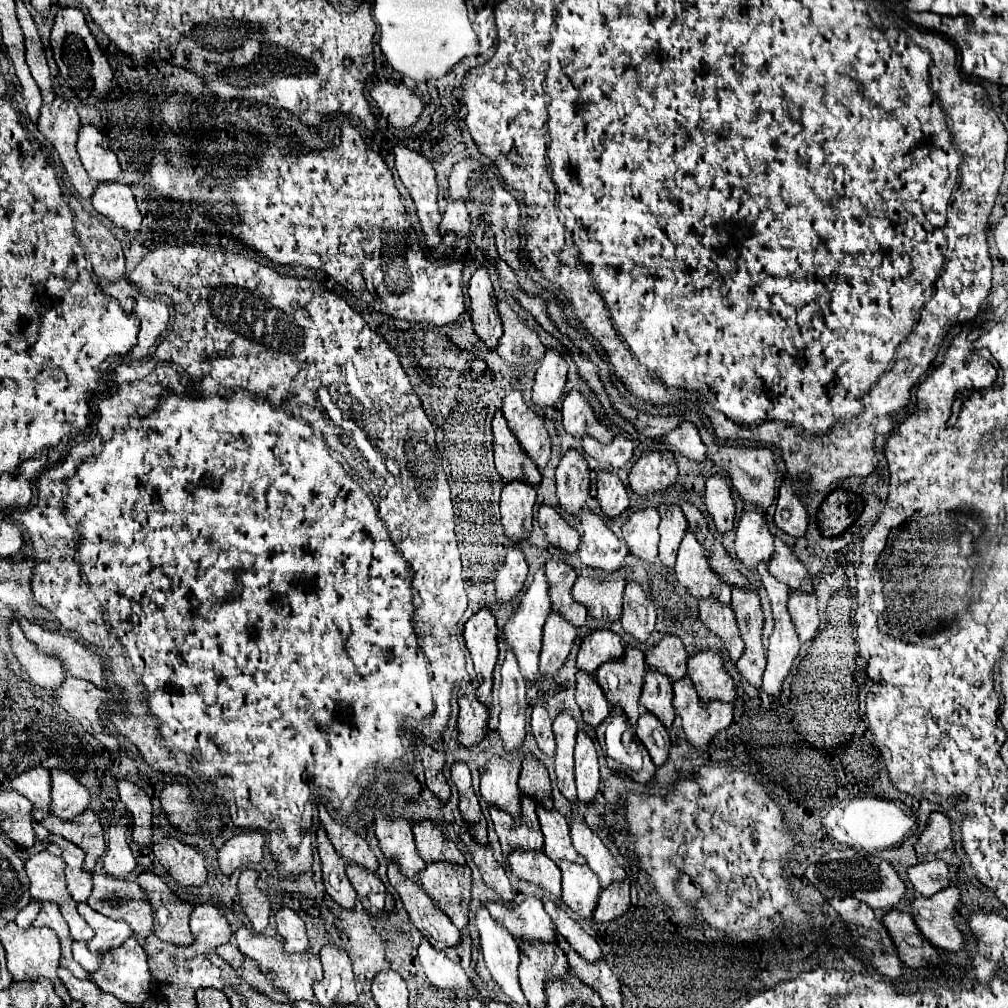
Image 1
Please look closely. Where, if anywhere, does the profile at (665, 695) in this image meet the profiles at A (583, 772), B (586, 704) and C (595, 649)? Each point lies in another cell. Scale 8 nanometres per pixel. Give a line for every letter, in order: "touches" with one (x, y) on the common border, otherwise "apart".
A: apart
B: apart
C: apart

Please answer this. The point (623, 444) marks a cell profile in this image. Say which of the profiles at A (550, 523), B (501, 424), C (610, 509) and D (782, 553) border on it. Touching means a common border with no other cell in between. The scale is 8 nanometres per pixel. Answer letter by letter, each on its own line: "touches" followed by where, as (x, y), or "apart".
A: apart
B: apart
C: touches (608, 467)
D: apart

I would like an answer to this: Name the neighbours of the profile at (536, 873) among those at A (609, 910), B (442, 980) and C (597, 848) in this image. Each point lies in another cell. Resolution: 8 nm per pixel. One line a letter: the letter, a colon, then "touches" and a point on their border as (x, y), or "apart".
A: apart
B: apart
C: apart

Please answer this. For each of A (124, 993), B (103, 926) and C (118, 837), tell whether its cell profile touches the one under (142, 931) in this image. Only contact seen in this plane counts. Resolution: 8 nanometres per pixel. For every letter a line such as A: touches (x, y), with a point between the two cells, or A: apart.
A: touches (138, 940)
B: touches (111, 917)
C: touches (113, 875)

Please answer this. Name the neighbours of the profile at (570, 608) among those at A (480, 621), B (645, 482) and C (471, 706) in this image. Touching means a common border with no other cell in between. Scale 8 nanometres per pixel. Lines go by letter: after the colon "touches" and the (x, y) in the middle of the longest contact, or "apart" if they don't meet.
A: apart
B: apart
C: apart

